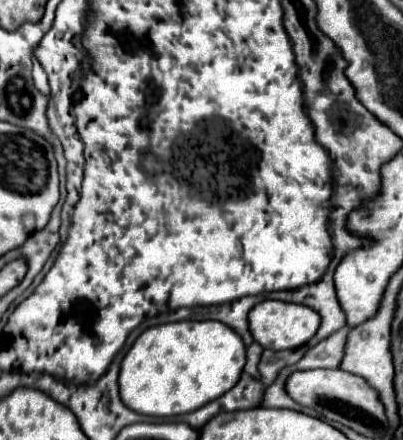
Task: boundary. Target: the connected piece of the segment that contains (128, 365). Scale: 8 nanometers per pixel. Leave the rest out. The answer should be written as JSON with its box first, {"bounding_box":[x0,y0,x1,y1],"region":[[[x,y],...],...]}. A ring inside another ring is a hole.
{"bounding_box":[121,321,245,417],"region":[[[175,321],[145,329],[121,361],[121,401],[141,415],[173,417],[197,411],[227,393],[241,377],[245,345],[219,321]]]}

